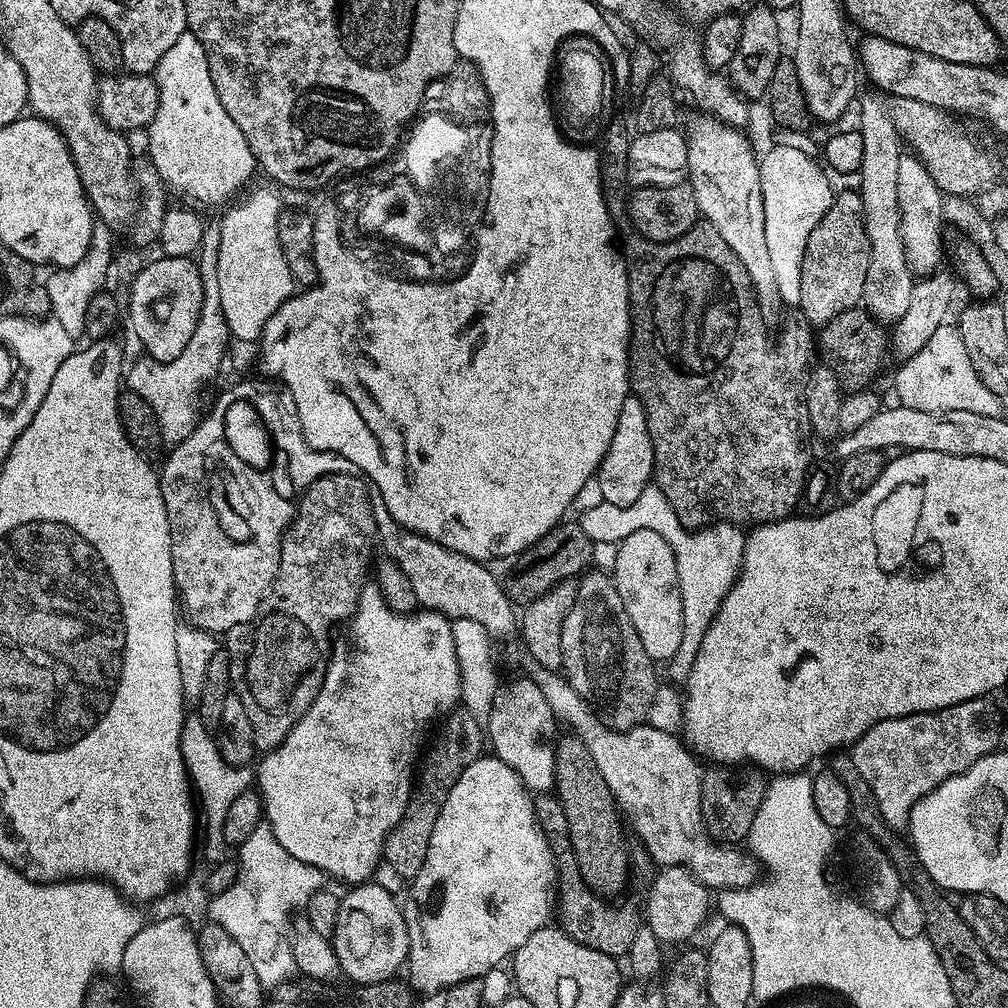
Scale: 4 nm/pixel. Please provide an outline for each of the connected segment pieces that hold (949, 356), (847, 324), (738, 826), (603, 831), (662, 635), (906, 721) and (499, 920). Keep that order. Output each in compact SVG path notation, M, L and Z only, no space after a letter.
M945 322L930 334L930 342L918 350L918 354L907 357L896 372L896 386L903 407L910 410L930 410L935 412L946 408L984 408L984 404L1001 407L1001 397L994 395L991 387L976 371L966 354L966 346L960 337L959 327Z
M857 306L838 314L838 318L830 318L819 329L819 359L840 379L840 387L845 393L851 394L869 387L872 375L880 364L880 355L886 352L886 332L879 323L868 315L863 307Z
M710 766L701 773L700 809L707 834L713 841L725 846L740 843L747 837L754 814L765 796L767 779L754 768L738 769L730 766Z
M564 734L560 741L555 741L556 750L556 787L554 795L565 811L569 823L570 842L573 843L574 854L580 867L581 878L595 893L604 898L616 898L630 881L630 848L624 845L622 816L616 806L616 800L610 794L602 774L598 774L598 766L594 766L594 758L590 758L590 750L577 736Z
M641 528L621 540L616 551L612 577L627 616L653 661L666 662L682 642L681 592L673 551L660 534Z
M988 698L967 700L933 712L883 720L863 732L851 745L854 766L858 766L858 774L866 778L866 786L874 790L878 810L889 828L907 829L915 804L942 782L961 776L974 762L997 751L1001 743L1000 724L990 701Z
M484 754L479 760L474 761L470 766L466 766L466 770L462 770L462 774L458 778L458 782L454 782L454 786L450 790L450 794L446 798L446 802L442 806L442 814L438 814L438 822L434 822L434 834L430 834L430 850L426 850L426 862L422 862L422 870L418 870L418 874L411 877L410 887L407 889L408 901L403 901L402 907L404 910L404 921L406 922L406 930L408 931L408 958L406 961L406 980L409 985L417 993L428 992L427 994L435 994L437 992L443 992L444 989L454 986L458 982L463 980L478 980L490 971L491 968L501 967L515 953L518 946L522 946L522 942L526 942L526 938L530 938L530 934L534 934L539 928L545 927L549 923L548 915L550 917L554 912L554 885L557 883L557 873L555 862L552 859L551 850L548 848L547 838L544 836L542 828L539 827L535 815L535 806L533 804L533 797L526 791L525 786L521 780L512 775L512 771L505 768L504 763L498 759L494 754Z

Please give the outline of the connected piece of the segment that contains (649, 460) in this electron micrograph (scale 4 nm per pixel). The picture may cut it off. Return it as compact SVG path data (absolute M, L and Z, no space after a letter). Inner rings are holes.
M634 395L627 396L622 402L622 410L618 410L618 426L614 430L610 450L606 458L602 458L594 479L602 490L605 504L613 504L619 508L634 506L642 490L653 483L654 442L650 438L650 426L646 426L646 410Z

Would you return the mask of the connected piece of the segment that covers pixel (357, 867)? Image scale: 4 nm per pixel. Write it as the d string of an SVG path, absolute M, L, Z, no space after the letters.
M368 582L363 585L361 590L361 596L359 600L355 601L355 615L351 617L350 623L352 623L352 632L350 632L350 639L352 642L352 651L348 654L342 653L341 656L336 656L336 661L332 663L332 672L328 672L326 682L324 684L324 692L319 692L318 698L316 699L316 706L306 710L306 714L302 714L302 718L295 724L290 730L290 734L284 739L280 745L272 749L271 752L267 753L263 757L264 761L260 765L255 765L254 768L254 784L258 789L258 795L260 803L264 805L264 816L266 817L267 827L270 829L272 836L280 843L280 847L284 849L285 853L291 859L301 863L307 864L309 869L317 870L321 868L324 872L329 872L332 876L337 876L340 880L345 880L345 885L355 886L357 884L363 884L373 879L376 871L376 865L381 863L382 853L384 851L384 839L392 833L396 824L403 818L404 811L408 808L409 799L414 791L414 773L417 771L417 760L419 758L419 748L416 747L417 742L420 740L420 732L424 731L424 724L428 724L428 720L436 716L436 713L443 713L443 709L447 708L447 703L451 703L451 700L455 700L456 693L459 692L460 688L456 685L456 668L454 654L454 634L452 633L452 621L447 616L441 614L441 612L430 612L427 610L413 610L407 614L402 612L396 612L393 608L390 608L384 601L384 595L380 593L379 587L375 583Z

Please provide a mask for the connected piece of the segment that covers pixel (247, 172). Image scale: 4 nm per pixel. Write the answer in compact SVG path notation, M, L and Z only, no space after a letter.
M184 32L158 62L154 79L160 97L158 110L146 129L148 156L155 175L165 185L173 184L184 196L200 204L220 204L257 171L258 165L242 130L226 114L210 78L210 62L202 42L193 32Z

